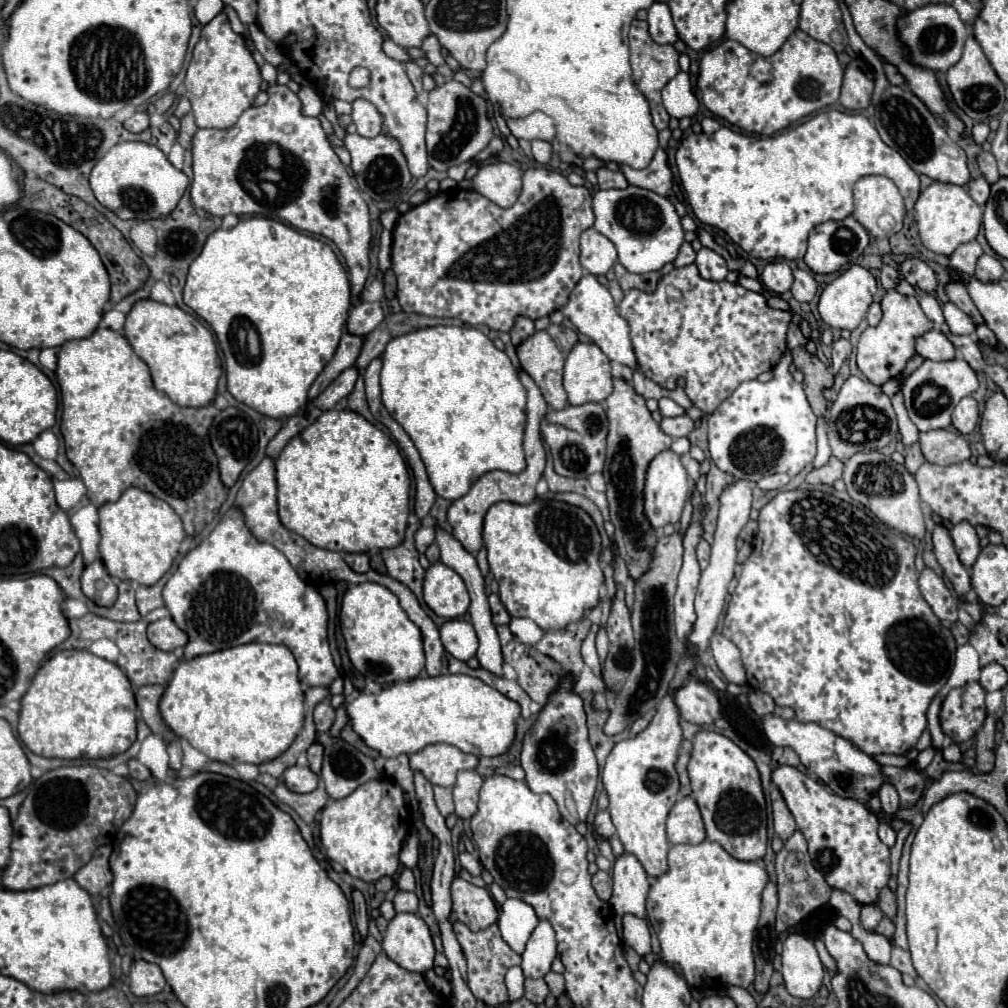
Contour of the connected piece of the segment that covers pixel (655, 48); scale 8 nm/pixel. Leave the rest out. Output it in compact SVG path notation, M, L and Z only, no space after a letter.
M634 20L632 26L630 26L630 64L632 64L632 78L638 86L638 90L646 96L648 104L650 104L650 114L652 114L652 122L654 122L654 128L656 130L664 130L668 126L668 112L664 110L664 104L662 104L662 88L666 86L668 80L672 80L680 66L678 66L678 52L672 44L654 44L654 40L650 40L650 32L648 32L648 22L646 20Z

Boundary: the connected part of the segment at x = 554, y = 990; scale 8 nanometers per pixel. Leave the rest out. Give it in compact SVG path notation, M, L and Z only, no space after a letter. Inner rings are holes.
M548 972L546 976L544 976L544 982L548 984L548 988L550 988L550 994L552 996L560 996L562 992L564 992L564 976L562 974L556 974L556 972Z

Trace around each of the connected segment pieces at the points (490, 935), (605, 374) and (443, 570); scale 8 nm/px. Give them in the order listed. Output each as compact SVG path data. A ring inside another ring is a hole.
M454 922L454 932L462 946L462 952L468 960L468 988L472 990L476 1000L482 1000L488 1006L500 1006L506 1002L506 988L504 988L504 974L510 966L520 964L520 956L502 940L500 930L492 924L486 930L472 932L462 922Z
M578 342L564 364L564 390L570 404L602 402L612 392L610 360L596 344Z
M436 562L426 570L424 602L446 620L462 616L470 606L464 580L444 562Z

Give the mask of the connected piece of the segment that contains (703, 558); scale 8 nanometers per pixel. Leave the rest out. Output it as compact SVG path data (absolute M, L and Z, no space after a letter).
M700 540L698 542L698 548L696 548L696 558L698 558L698 564L700 564L700 570L706 568L708 564L708 558L710 558L710 544L706 540Z

